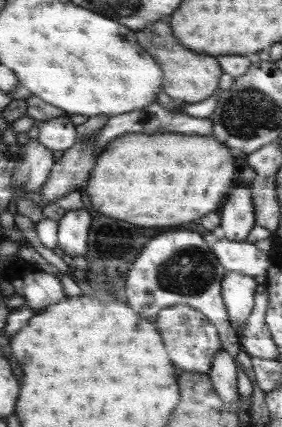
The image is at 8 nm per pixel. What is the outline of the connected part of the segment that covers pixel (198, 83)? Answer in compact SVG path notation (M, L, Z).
M164 19L150 22L144 26L144 29L134 32L135 37L140 37L140 45L144 45L144 49L148 49L148 53L152 53L152 57L156 57L156 61L160 61L160 69L163 70L162 91L168 97L190 104L204 101L206 97L210 97L214 93L214 89L218 87L220 76L222 76L221 66L216 57L186 49L176 39L176 35L172 35L170 23Z

